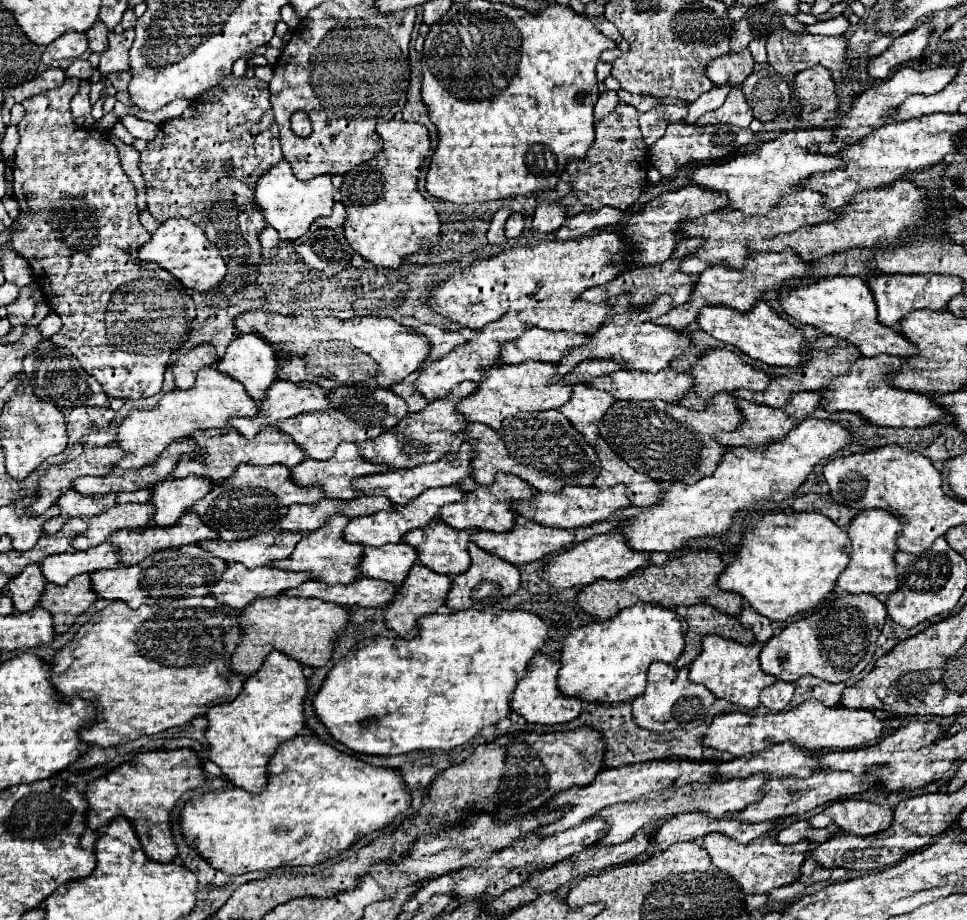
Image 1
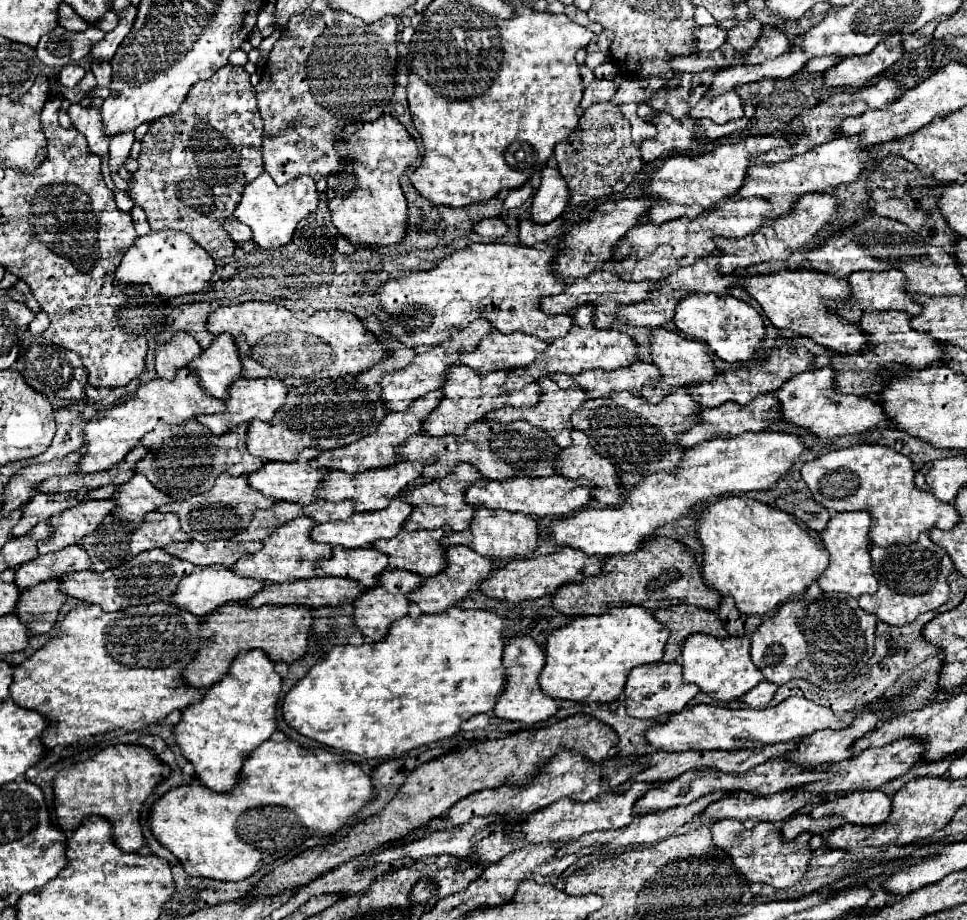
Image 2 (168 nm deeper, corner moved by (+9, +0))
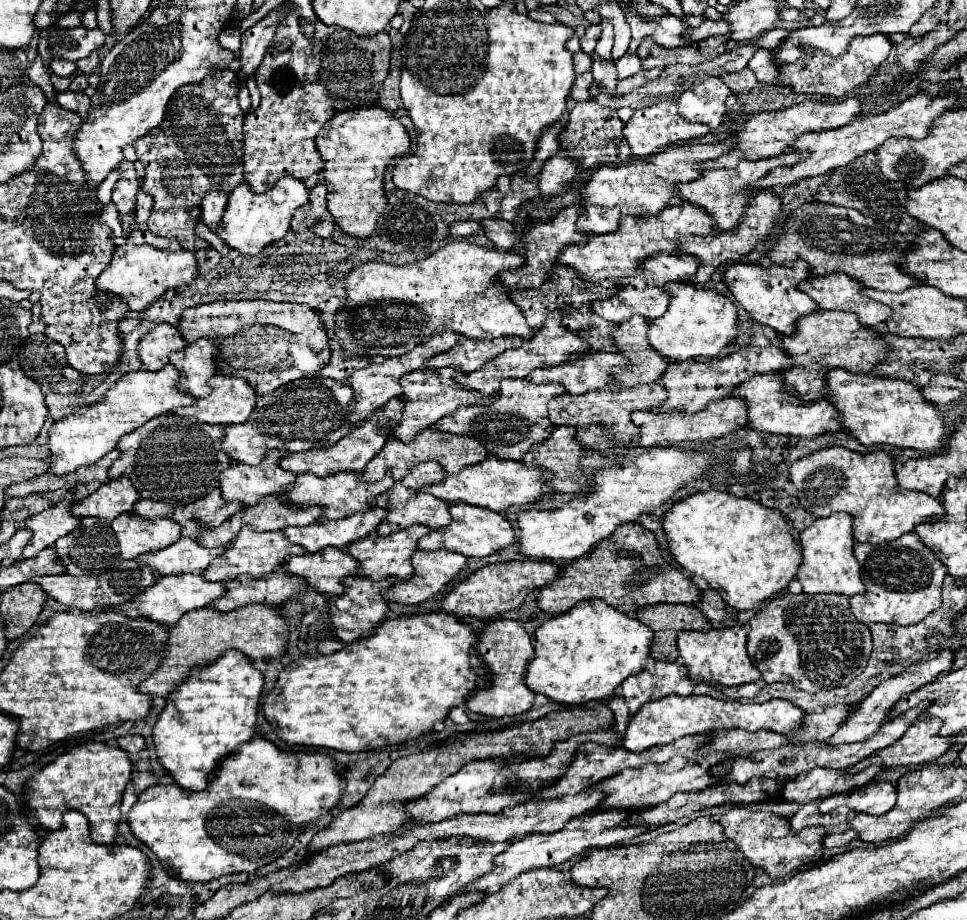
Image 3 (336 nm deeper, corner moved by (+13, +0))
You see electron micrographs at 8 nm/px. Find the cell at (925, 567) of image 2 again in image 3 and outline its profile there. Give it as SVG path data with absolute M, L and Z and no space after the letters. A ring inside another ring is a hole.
M907 533L881 545L855 543L853 551L861 565L861 579L867 587L863 595L851 597L851 609L861 623L913 625L941 607L941 585L947 575L947 567L919 539L919 535Z

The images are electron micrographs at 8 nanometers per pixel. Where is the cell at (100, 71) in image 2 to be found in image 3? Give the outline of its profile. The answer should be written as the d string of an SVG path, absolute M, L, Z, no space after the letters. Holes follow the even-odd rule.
M93 51L89 57L79 59L79 61L77 61L77 67L79 67L79 69L85 73L85 75L95 73L95 71L97 71L97 67L99 67L99 55Z

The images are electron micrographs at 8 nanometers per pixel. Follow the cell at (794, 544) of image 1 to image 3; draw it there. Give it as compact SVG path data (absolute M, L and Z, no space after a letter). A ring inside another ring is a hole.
M709 489L677 501L665 513L663 527L669 539L669 549L673 557L681 563L681 567L685 567L691 575L703 577L709 583L709 587L719 591L725 603L737 611L757 609L773 595L785 591L803 563L799 543L791 535L787 519L779 515L777 509L769 509L753 499L735 497L727 491Z

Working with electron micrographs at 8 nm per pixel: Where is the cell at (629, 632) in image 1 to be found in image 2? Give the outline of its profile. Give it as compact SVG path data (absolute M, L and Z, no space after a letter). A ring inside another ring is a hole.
M615 607L603 615L581 615L575 617L571 623L555 629L547 637L545 645L545 667L539 675L539 685L543 693L547 693L553 699L571 699L571 701L583 701L583 703L611 703L617 701L619 695L625 689L627 675L633 667L661 661L663 647L669 639L667 627L663 627L655 617L641 607Z

